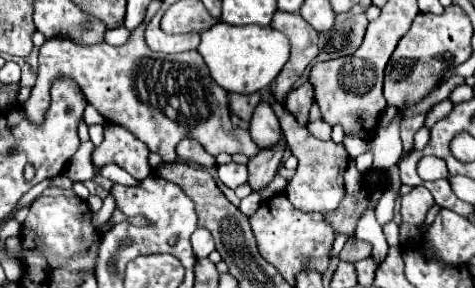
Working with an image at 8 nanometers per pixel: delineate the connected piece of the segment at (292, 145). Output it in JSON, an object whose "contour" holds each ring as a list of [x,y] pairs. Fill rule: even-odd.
{"contour":[[[267,93],[267,101],[271,103],[273,111],[277,113],[279,121],[281,121],[281,129],[285,133],[287,139],[287,147],[291,149],[291,153],[297,157],[299,167],[295,177],[289,181],[287,185],[287,199],[291,201],[291,205],[299,211],[319,211],[323,215],[335,211],[339,207],[339,203],[345,197],[345,187],[343,187],[343,173],[349,165],[349,155],[345,151],[343,145],[337,145],[333,141],[321,141],[317,137],[313,137],[309,133],[307,127],[301,127],[299,121],[291,115],[285,113],[285,105],[281,105],[271,93]]]}

